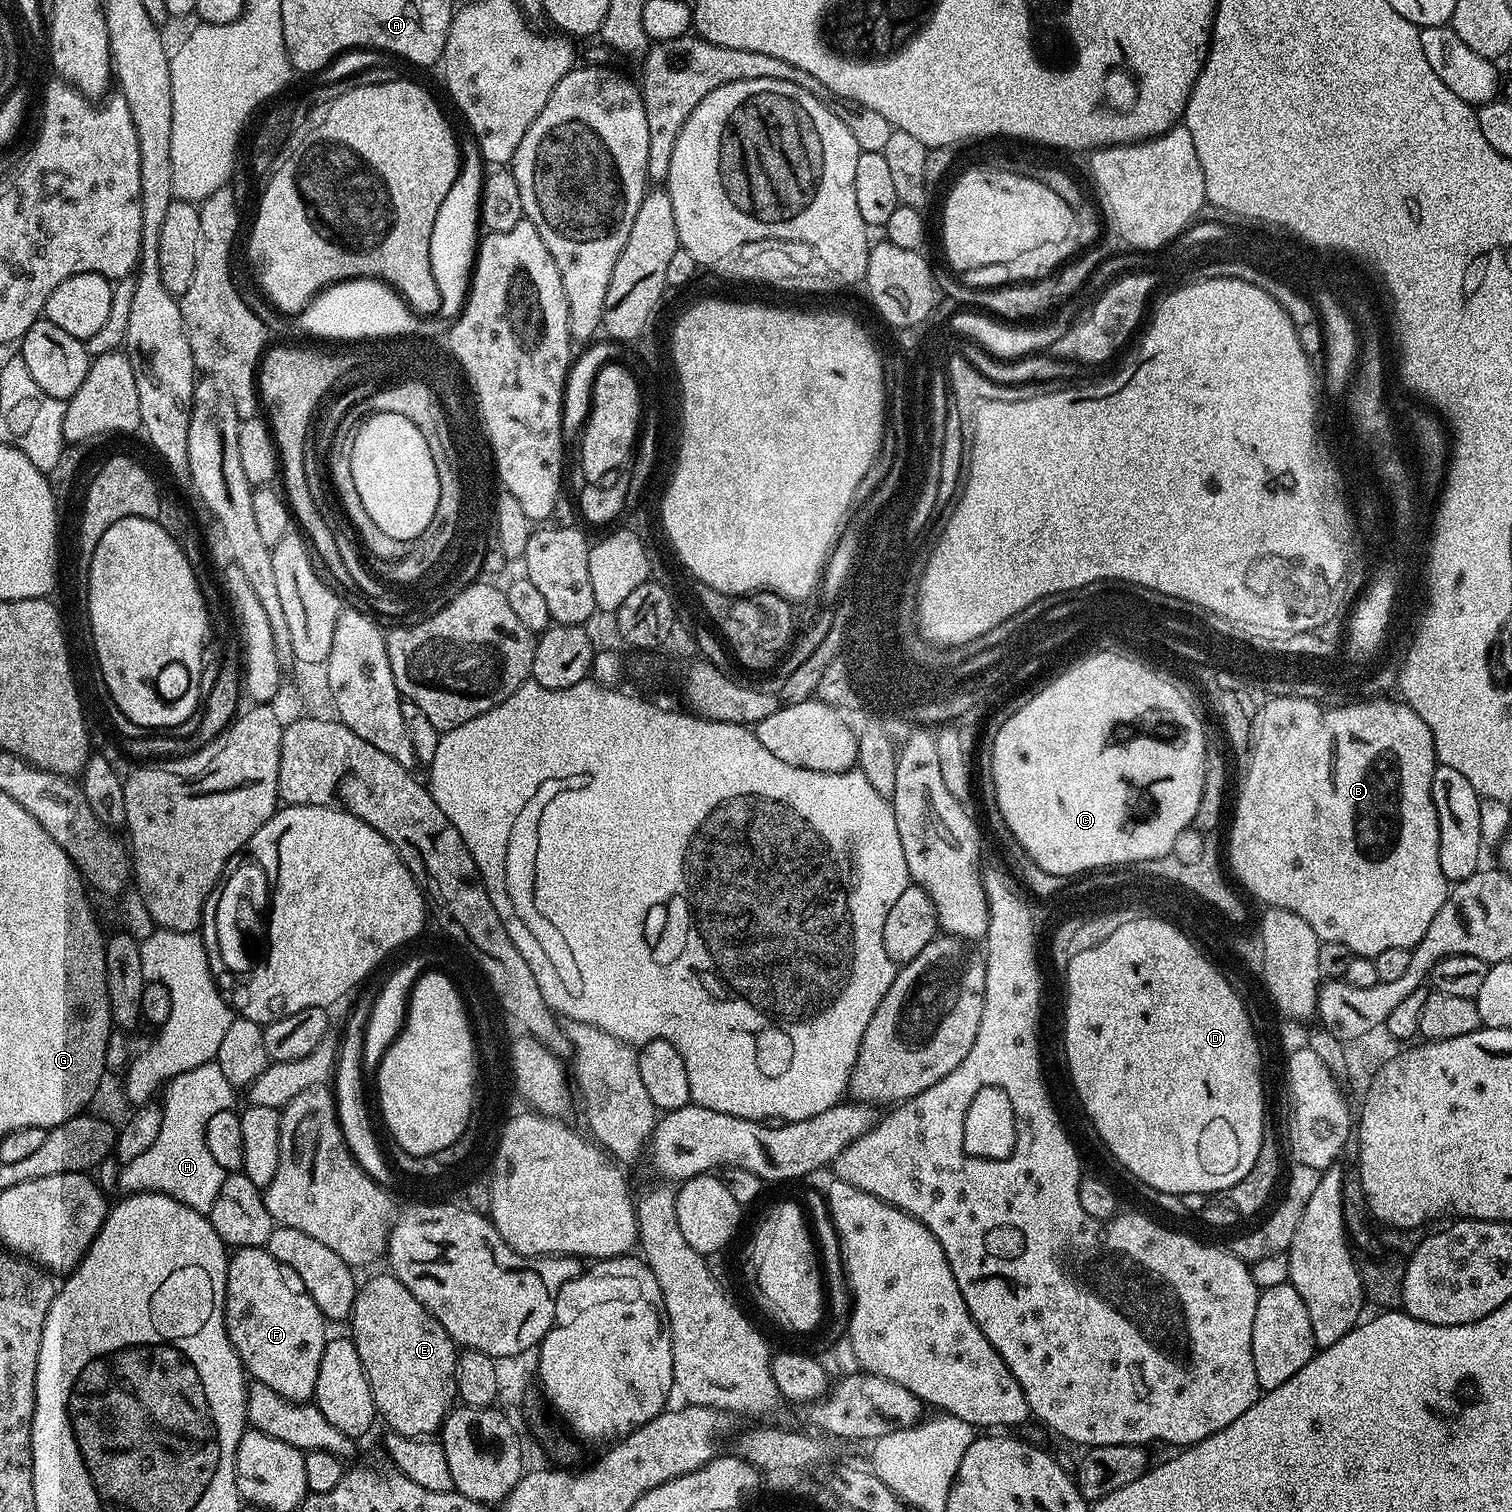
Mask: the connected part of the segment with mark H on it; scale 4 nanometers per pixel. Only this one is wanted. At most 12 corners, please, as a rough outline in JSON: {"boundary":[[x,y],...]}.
{"boundary":[[215,1060],[173,1077],[154,1144],[121,1167],[124,1192],[209,1215],[228,1173],[206,1126],[236,1105]]}

